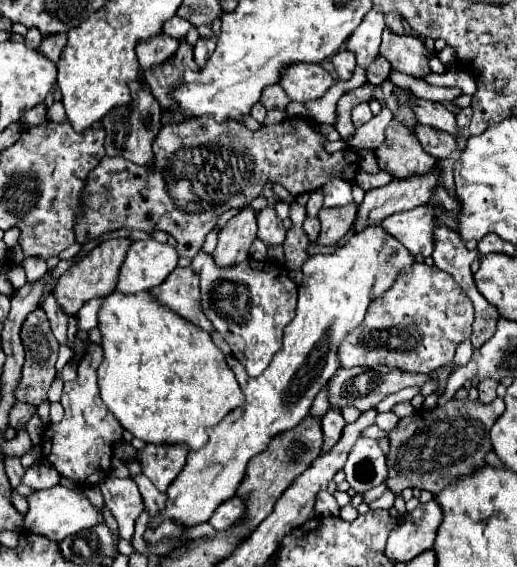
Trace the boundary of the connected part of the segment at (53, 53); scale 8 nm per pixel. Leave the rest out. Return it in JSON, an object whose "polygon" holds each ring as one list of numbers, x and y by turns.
{"polygon":[[58,33,58,35,46,37,46,39,40,43,38,51,40,51,42,55,46,55,52,63,56,63,58,57,60,57,60,53,62,53,62,47,64,47,64,45,66,45,66,33]]}

